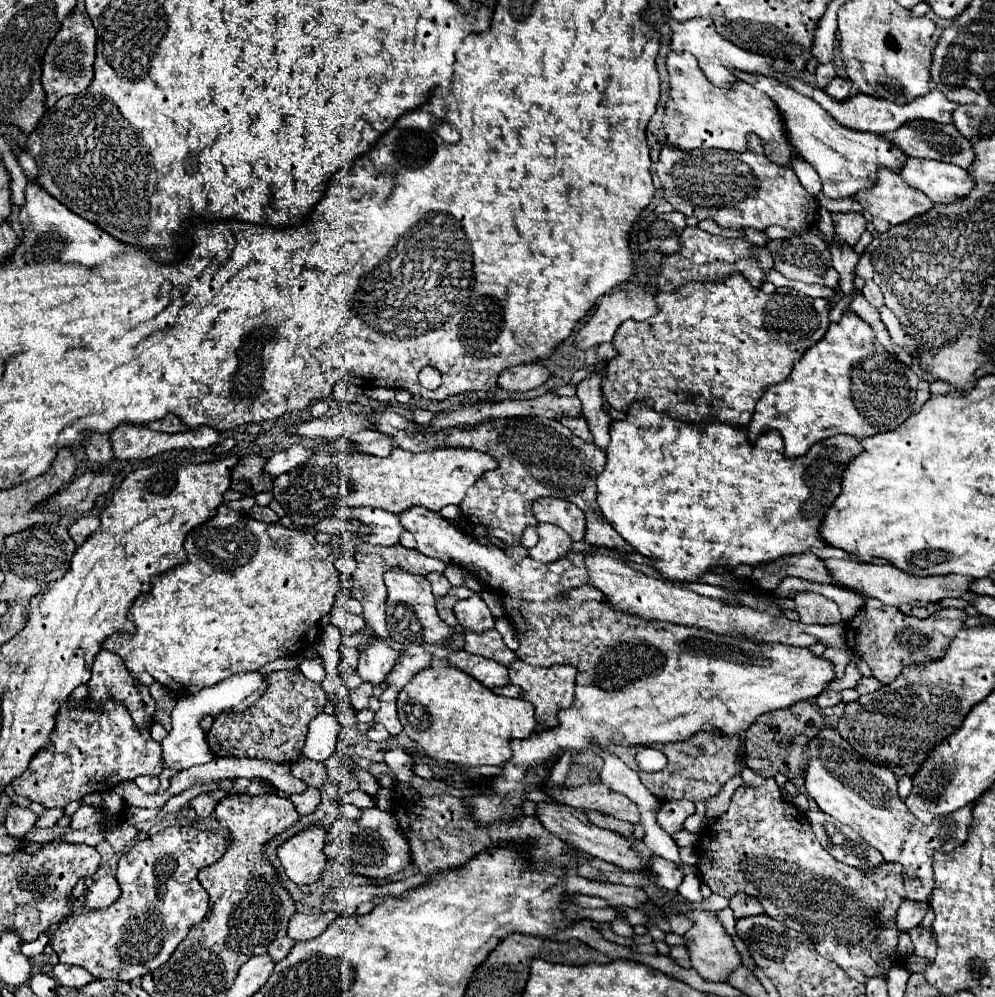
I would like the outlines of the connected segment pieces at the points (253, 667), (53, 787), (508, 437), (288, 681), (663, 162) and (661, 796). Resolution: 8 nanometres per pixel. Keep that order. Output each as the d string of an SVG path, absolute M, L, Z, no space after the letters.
M220 505L214 517L210 517L206 523L198 525L196 529L192 529L188 533L188 561L184 561L182 565L176 565L176 569L168 571L166 575L160 575L158 583L152 583L152 589L148 593L142 593L136 597L134 605L128 612L128 618L134 623L136 633L134 635L112 635L112 639L108 639L108 643L104 643L104 649L120 655L126 663L132 661L132 665L126 665L130 669L130 673L148 671L158 683L162 683L168 691L172 691L180 697L194 695L200 689L212 687L236 673L258 671L264 663L274 661L278 657L300 655L316 643L318 633L320 633L320 619L330 613L330 609L336 601L336 595L340 593L340 571L336 569L338 557L340 557L338 547L316 543L312 533L300 533L294 529L286 529L280 523L262 523L262 521L256 521L254 517L250 517L248 513L236 513L226 505Z
M104 703L98 711L88 711L86 705L76 709L66 707L56 717L52 745L28 765L28 771L12 783L14 793L34 803L50 807L66 807L88 793L104 793L122 781L132 781L138 775L160 775L160 743L150 737L150 731L136 731L128 709L120 703Z
M370 409L368 411L372 415L372 423L374 423L374 431L384 433L388 437L394 439L396 447L404 447L410 451L430 451L430 449L438 449L438 447L446 447L446 445L470 445L482 451L488 451L492 457L496 457L498 461L498 469L496 471L486 471L468 491L466 499L460 503L460 511L464 513L466 519L472 519L470 523L474 525L484 525L486 531L508 543L508 545L520 545L520 539L524 529L530 526L537 526L538 522L532 514L532 503L540 497L560 497L566 499L574 505L578 505L584 515L586 515L586 535L584 539L588 543L596 543L596 545L604 545L604 547L620 547L626 551L632 551L632 547L628 547L624 543L624 539L620 539L616 535L616 531L610 527L610 523L604 519L604 515L600 515L600 509L596 507L596 477L600 475L600 471L604 469L606 463L606 453L596 447L594 443L586 443L580 437L576 437L570 429L566 429L560 421L556 419L546 419L546 417L528 417L528 419L500 419L500 423L486 423L484 427L476 429L472 427L472 431L442 431L440 435L416 435L414 431L414 423L410 419L404 419L392 411L380 411L380 409Z
M300 669L268 673L266 683L268 689L252 707L240 713L222 713L214 717L206 741L216 757L250 757L276 763L296 763L302 759L300 749L306 741L308 723L326 709L326 693L320 683L306 679Z
M748 135L748 149L744 153L732 153L724 149L680 149L672 145L662 145L658 163L656 163L656 175L662 183L664 195L672 207L688 217L696 219L712 219L720 227L730 229L768 229L770 225L780 225L786 229L804 229L810 227L814 221L814 215L818 211L818 201L814 195L810 195L798 181L796 173L790 167L780 167L766 159L762 151L762 143L756 135Z
M700 733L700 735L694 735L692 739L688 741L682 741L682 743L668 743L668 745L650 745L658 751L662 751L668 759L666 767L662 771L656 771L656 773L642 773L634 761L634 755L636 755L636 749L638 747L616 747L616 745L610 745L606 751L608 753L614 753L618 755L630 769L634 769L642 783L646 785L646 789L662 803L666 801L676 801L676 799L686 799L686 801L692 801L692 803L698 803L698 801L706 801L708 797L716 795L722 785L732 779L736 775L738 769L744 769L746 763L744 763L744 757L740 763L736 763L736 757L738 757L738 747L740 747L740 737L732 735L732 737L726 737L726 735L712 735L712 733Z

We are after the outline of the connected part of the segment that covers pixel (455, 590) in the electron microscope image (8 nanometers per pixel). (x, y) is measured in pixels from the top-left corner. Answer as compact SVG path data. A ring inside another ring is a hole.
M458 585L458 587L452 587L444 597L440 597L440 599L436 599L436 609L438 609L438 615L450 625L450 627L456 627L458 625L458 619L456 619L456 615L454 615L454 611L452 611L452 607L454 607L454 603L458 601L458 599L464 599L464 597L468 597L472 591L466 587L466 585Z

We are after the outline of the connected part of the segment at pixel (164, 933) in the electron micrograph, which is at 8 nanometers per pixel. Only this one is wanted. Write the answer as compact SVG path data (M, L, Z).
M192 825L166 827L156 835L138 841L118 861L116 881L122 889L120 899L100 911L74 909L50 935L50 945L58 955L60 963L84 967L94 979L118 979L132 981L152 973L156 967L166 963L178 943L188 935L190 927L200 923L208 911L208 893L198 881L198 871L218 861L226 851L226 839L210 831L198 831Z

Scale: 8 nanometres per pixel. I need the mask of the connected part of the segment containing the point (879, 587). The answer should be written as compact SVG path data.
M826 559L828 571L836 575L836 581L842 583L848 589L854 589L858 593L864 593L866 597L876 597L884 605L902 605L910 603L916 607L928 607L930 603L940 603L946 597L962 597L966 591L970 591L972 577L964 575L938 575L938 577L912 577L904 575L900 569L892 565L870 565L870 563L856 563L850 559Z

